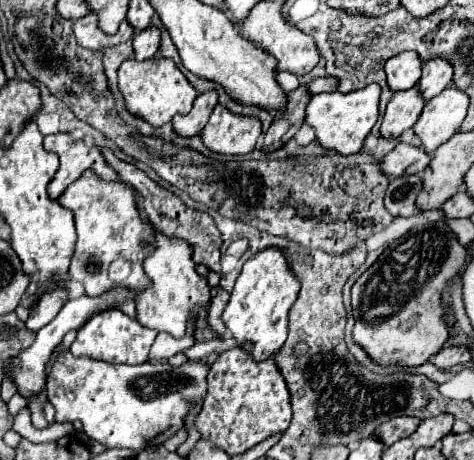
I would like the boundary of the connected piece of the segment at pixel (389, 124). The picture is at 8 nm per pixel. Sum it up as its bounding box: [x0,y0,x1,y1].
[380,88,424,140]

